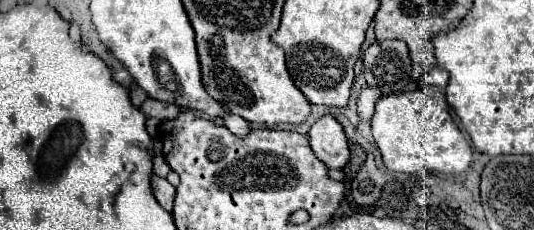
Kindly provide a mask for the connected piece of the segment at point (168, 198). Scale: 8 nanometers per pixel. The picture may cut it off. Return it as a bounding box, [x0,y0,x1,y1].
[151,174,175,212]

